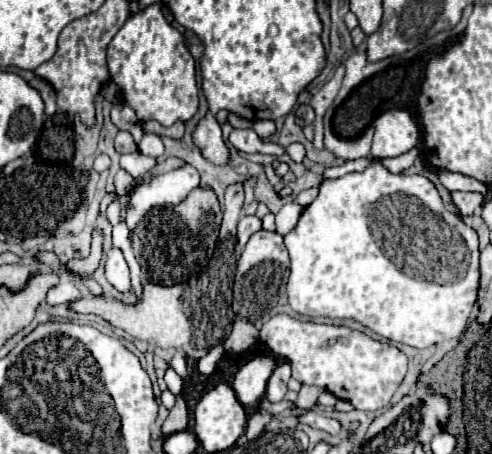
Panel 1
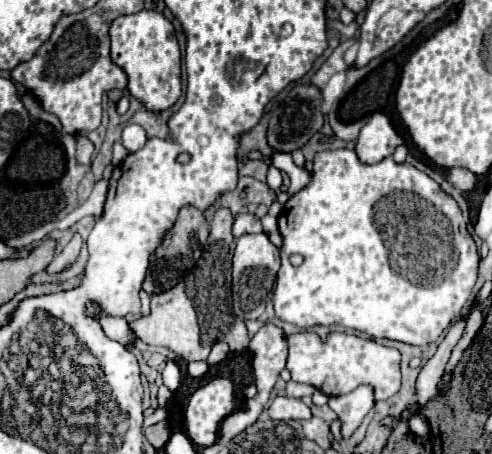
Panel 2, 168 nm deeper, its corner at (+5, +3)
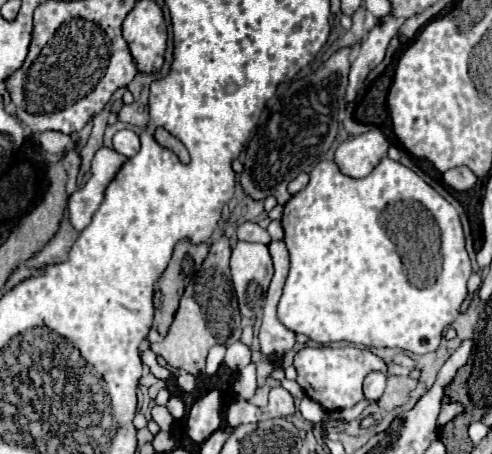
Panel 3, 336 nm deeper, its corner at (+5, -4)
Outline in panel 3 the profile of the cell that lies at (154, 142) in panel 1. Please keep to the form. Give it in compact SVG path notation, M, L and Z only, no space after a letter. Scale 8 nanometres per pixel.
M120 130L114 134L114 150L126 158L132 158L140 150L140 138L134 130Z

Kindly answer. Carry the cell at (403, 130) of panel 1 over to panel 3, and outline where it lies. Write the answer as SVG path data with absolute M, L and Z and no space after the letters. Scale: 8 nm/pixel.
M380 128L342 142L336 150L338 168L352 178L364 178L388 154L388 140Z

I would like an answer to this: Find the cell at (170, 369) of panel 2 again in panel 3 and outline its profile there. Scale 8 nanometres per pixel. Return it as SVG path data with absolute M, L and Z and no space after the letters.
M172 394L170 396L170 400L168 400L168 406L166 406L168 410L170 410L170 414L174 416L174 420L180 420L182 416L184 416L184 402L176 396L176 394Z

